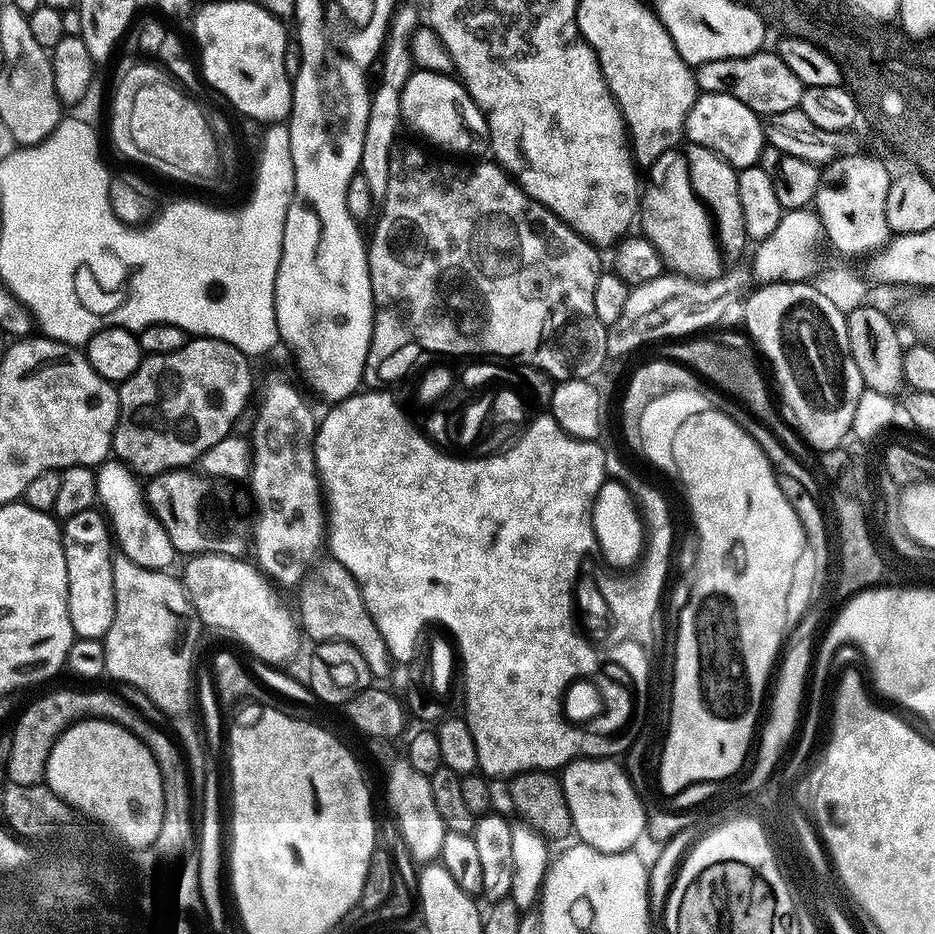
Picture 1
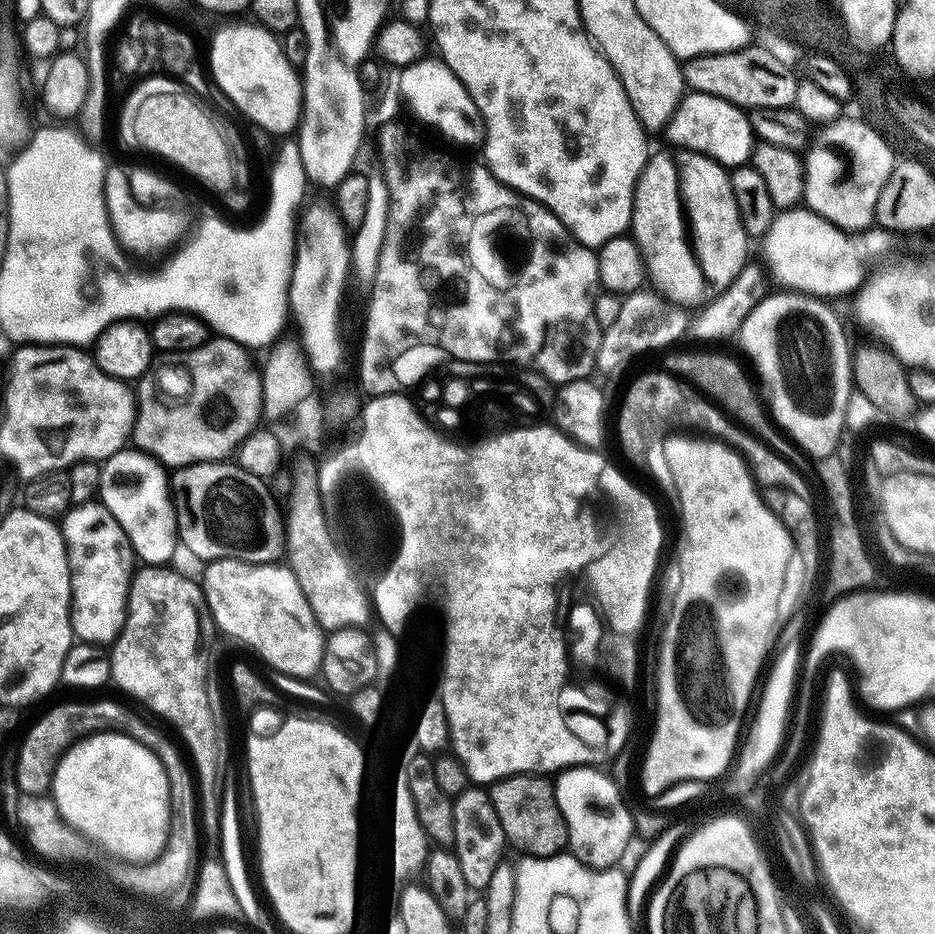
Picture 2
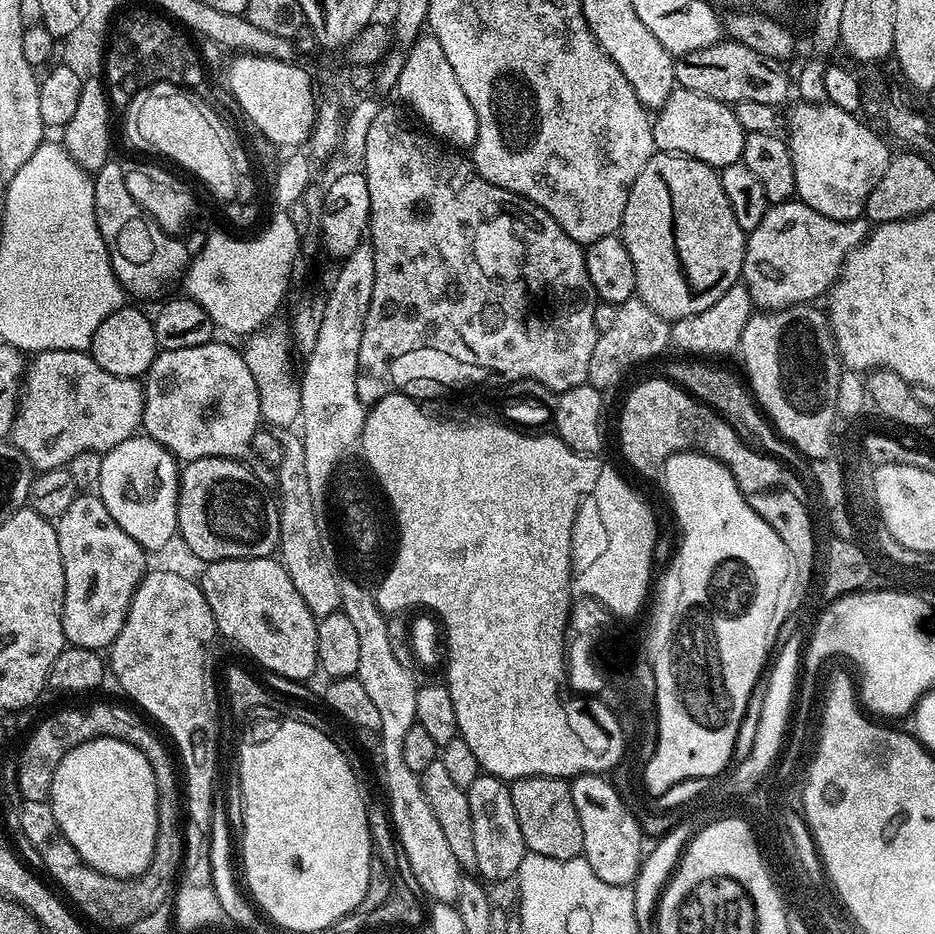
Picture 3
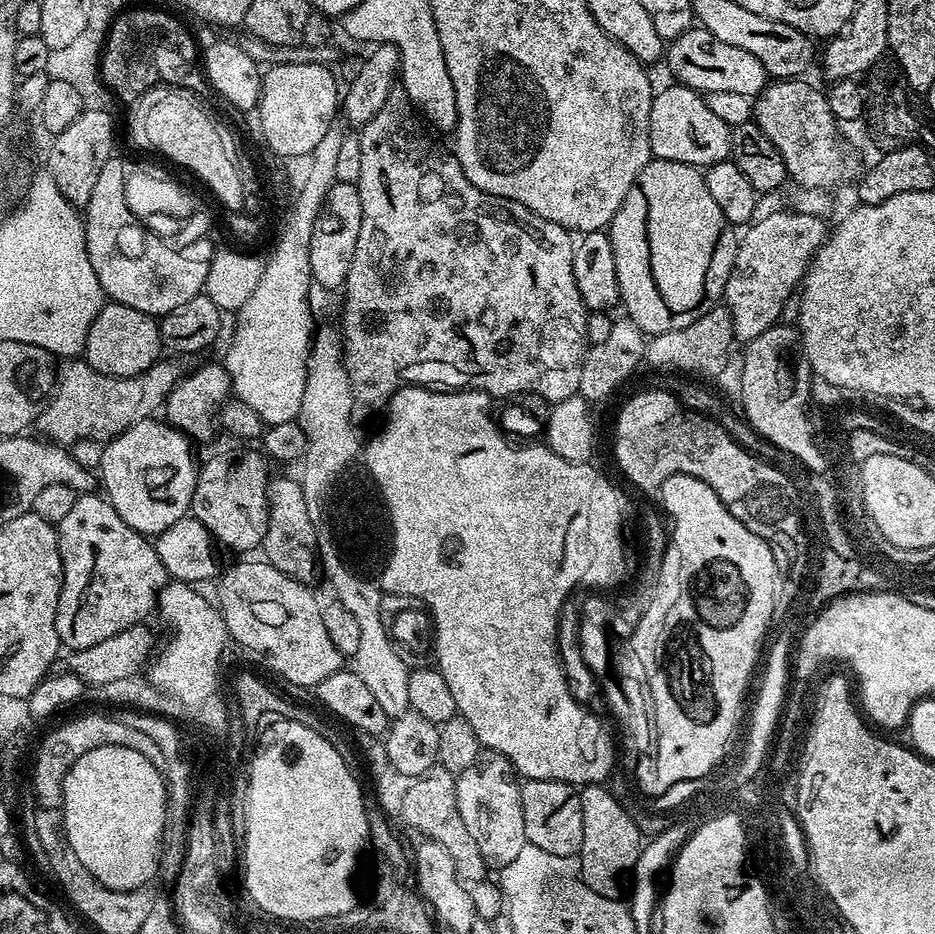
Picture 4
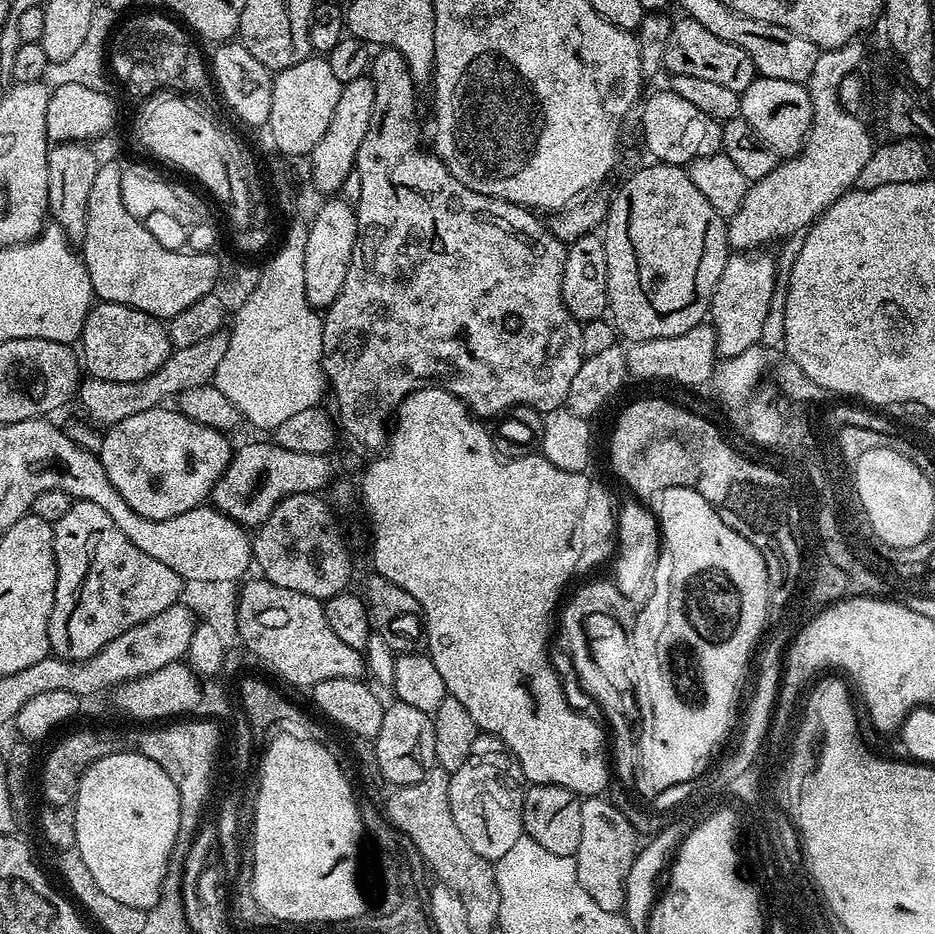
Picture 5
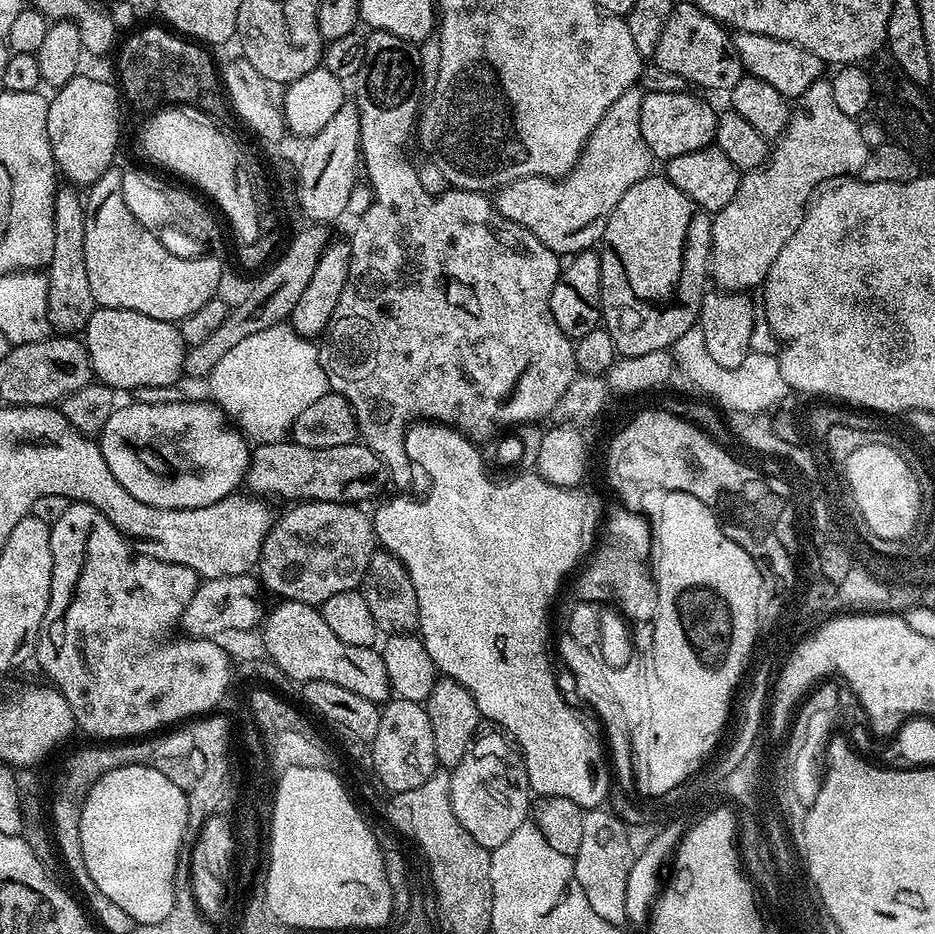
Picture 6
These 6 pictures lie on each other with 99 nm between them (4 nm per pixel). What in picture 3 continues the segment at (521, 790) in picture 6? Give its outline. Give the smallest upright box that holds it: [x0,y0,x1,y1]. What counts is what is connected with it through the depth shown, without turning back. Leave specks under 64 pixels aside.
[466,774,526,881]

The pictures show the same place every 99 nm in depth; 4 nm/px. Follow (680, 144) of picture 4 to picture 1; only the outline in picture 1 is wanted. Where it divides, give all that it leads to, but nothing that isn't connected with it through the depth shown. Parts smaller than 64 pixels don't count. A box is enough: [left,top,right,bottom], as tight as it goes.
[684,92,766,170]

